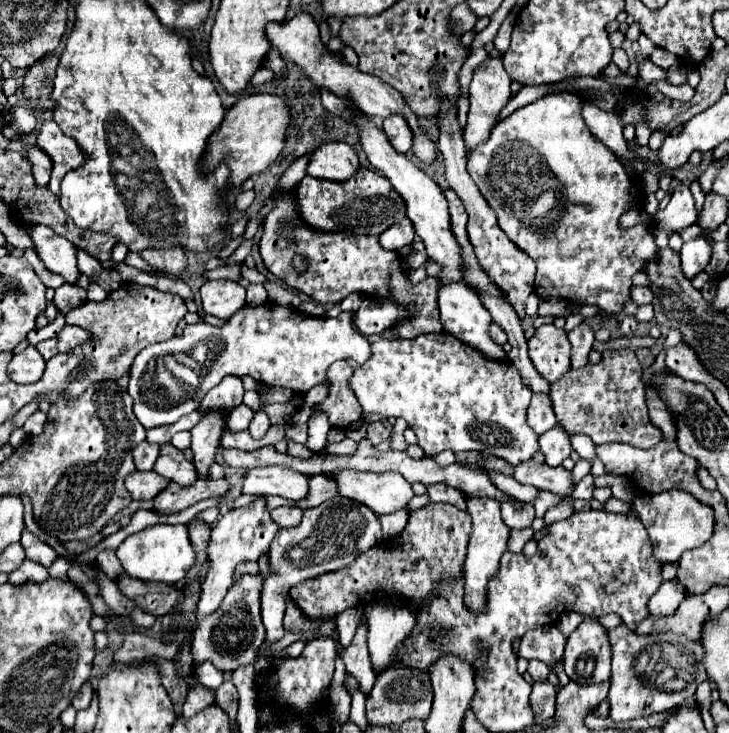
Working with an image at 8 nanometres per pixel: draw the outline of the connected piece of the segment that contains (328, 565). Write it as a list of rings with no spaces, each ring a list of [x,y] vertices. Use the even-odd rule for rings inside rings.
[[[335,496],[317,508],[307,508],[299,526],[279,528],[269,548],[269,562],[275,574],[269,574],[265,578],[261,590],[261,618],[267,630],[265,642],[275,644],[285,636],[283,614],[285,614],[285,602],[291,586],[299,584],[301,580],[317,578],[321,574],[345,568],[361,552],[373,548],[375,542],[379,542],[379,538],[383,538],[383,534],[375,512],[343,496]]]

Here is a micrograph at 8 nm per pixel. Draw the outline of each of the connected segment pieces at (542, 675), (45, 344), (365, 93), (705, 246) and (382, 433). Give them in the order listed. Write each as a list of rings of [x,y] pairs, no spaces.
[[[531,660],[527,672],[531,674],[531,678],[535,682],[545,682],[547,680],[547,674],[549,674],[549,666],[543,664],[543,662],[539,662],[539,660]]]
[[[57,338],[43,340],[43,342],[39,342],[35,348],[41,352],[41,356],[43,356],[45,360],[51,360],[51,358],[57,354]]]
[[[299,12],[293,20],[287,20],[283,24],[267,24],[267,38],[269,38],[271,46],[281,52],[283,60],[295,62],[299,68],[303,68],[303,72],[311,78],[311,82],[317,88],[329,88],[335,96],[339,96],[343,100],[351,100],[367,116],[377,116],[377,118],[387,118],[387,116],[393,116],[393,114],[405,116],[405,120],[407,120],[407,124],[409,124],[409,128],[413,132],[413,148],[411,150],[413,150],[415,158],[419,158],[425,164],[431,164],[431,162],[437,160],[435,142],[419,126],[417,116],[411,112],[411,108],[407,108],[403,96],[399,96],[399,92],[395,92],[395,88],[391,88],[389,84],[385,84],[377,76],[357,72],[357,68],[343,64],[339,54],[329,52],[321,44],[319,28],[317,28],[317,24],[313,22],[313,18],[309,14]]]
[[[703,236],[685,242],[681,248],[681,268],[685,278],[695,278],[699,272],[705,270],[711,258],[711,242],[705,240]]]
[[[381,421],[372,422],[369,424],[369,432],[367,432],[367,438],[373,442],[376,446],[381,442],[388,439],[391,435],[391,431],[388,430]]]

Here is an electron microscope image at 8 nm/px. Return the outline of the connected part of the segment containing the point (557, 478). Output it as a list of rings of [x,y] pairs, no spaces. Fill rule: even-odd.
[[[525,460],[515,466],[515,480],[521,484],[531,484],[537,490],[549,490],[563,498],[569,498],[573,492],[571,472],[563,466],[551,468],[547,464],[535,464],[533,460]]]

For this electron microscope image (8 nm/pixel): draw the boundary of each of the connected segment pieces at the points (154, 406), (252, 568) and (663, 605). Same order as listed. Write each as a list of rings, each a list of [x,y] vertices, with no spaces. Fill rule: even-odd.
[[[273,302],[245,306],[235,312],[223,326],[215,328],[203,320],[185,326],[183,336],[147,346],[135,356],[127,392],[135,400],[133,412],[145,428],[175,424],[181,416],[199,408],[203,396],[225,376],[251,376],[265,386],[283,386],[293,392],[307,392],[317,384],[329,386],[327,370],[337,360],[367,362],[371,356],[369,342],[353,328],[353,314],[341,312],[337,318],[311,318],[295,308]],[[203,342],[205,362],[197,362],[191,376],[177,376],[165,358],[187,358]]]
[[[247,562],[247,564],[239,564],[239,568],[235,568],[235,584],[243,578],[243,574],[257,574],[261,576],[259,564],[257,562]]]
[[[677,580],[665,582],[659,592],[655,592],[655,596],[651,596],[649,600],[651,616],[671,616],[683,602],[683,592],[685,588]]]

